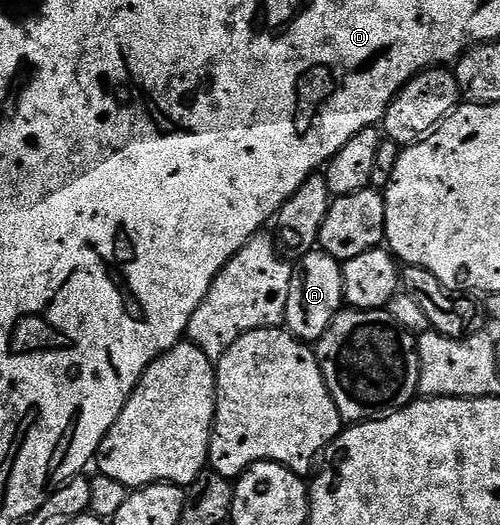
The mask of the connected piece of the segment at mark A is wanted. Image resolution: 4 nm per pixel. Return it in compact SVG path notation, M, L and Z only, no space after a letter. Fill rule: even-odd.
M318 248L303 256L296 263L291 293L287 296L287 312L285 326L290 334L300 338L306 344L316 343L327 332L333 322L333 317L341 313L345 297L343 296L342 263Z

